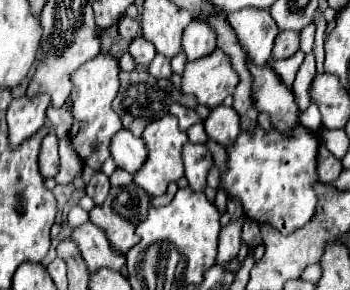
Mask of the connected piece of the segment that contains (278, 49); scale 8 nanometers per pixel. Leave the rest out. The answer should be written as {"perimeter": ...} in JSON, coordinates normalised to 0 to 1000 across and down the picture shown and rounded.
{"perimeter":[[[803,107],[780,155],[780,203],[820,203],[854,169],[854,114]]]}

